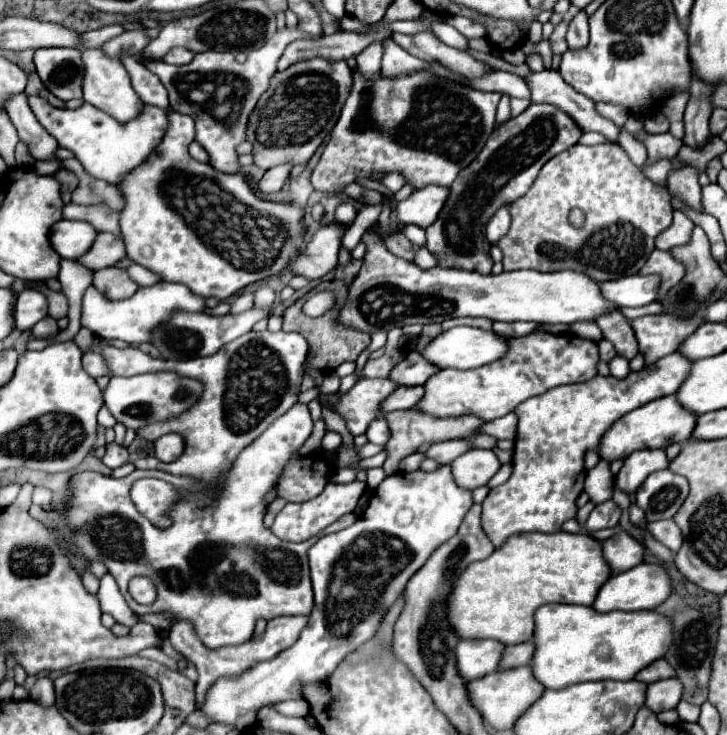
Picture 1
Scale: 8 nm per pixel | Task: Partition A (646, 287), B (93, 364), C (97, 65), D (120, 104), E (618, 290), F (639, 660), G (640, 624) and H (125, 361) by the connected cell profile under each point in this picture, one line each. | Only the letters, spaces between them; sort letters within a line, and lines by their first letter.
A E
B
C D
F G
H

